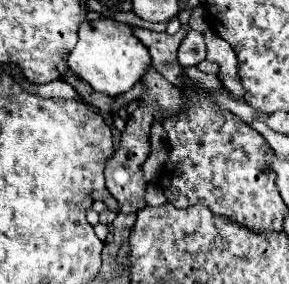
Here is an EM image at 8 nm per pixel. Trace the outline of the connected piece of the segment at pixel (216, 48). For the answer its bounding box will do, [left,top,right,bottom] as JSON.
[205,30,247,102]

